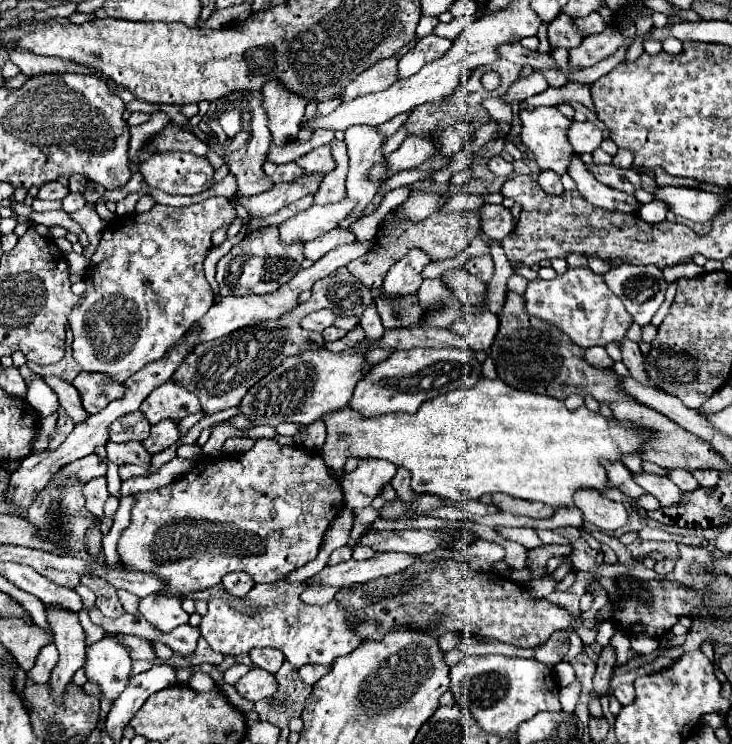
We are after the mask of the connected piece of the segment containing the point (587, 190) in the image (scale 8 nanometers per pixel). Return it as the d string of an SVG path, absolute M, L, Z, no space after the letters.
M572 156L568 174L578 186L578 192L596 208L604 208L608 212L624 212L634 214L640 210L640 202L634 196L628 196L624 192L616 192L604 184L600 184L584 166L584 162L578 156Z

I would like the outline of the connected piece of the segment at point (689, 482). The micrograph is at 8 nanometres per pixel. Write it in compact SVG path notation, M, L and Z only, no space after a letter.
M666 470L666 476L672 478L672 482L682 488L682 492L688 492L688 490L696 490L700 484L696 482L696 478L690 474L690 472L684 472L684 470Z

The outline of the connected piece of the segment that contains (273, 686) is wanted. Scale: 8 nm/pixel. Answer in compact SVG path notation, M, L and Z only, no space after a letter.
M252 668L246 676L240 678L240 696L244 700L256 702L256 700L272 698L276 690L278 690L276 678L260 668Z

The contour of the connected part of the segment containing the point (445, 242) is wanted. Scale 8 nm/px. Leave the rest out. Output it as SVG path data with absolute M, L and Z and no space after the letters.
M444 204L432 216L420 220L420 222L410 222L410 220L384 220L380 224L378 234L374 236L372 248L362 256L352 262L348 262L348 272L356 276L362 284L368 288L380 288L384 282L386 272L390 270L392 264L396 264L410 248L422 248L432 260L446 260L446 258L456 258L472 238L476 238L482 230L482 220L480 212L446 212Z

